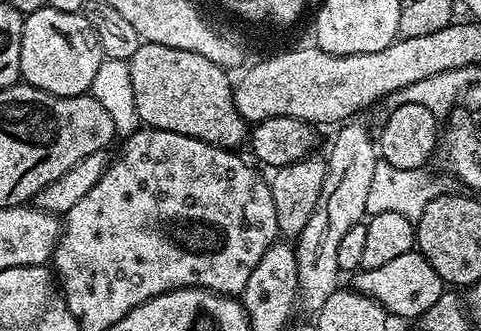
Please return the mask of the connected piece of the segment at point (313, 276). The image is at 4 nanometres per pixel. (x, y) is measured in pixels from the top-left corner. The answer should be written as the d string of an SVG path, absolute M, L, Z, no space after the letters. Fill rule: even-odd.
M348 120L334 131L336 134L331 142L331 151L325 154L327 171L325 184L321 188L321 200L317 200L317 208L313 208L309 224L305 224L294 243L299 281L297 302L302 309L304 306L311 312L319 311L321 304L325 304L325 300L329 300L329 296L340 289L341 271L337 264L337 248L341 245L341 236L345 236L349 228L360 225L367 214L365 200L368 199L372 183L373 168L379 160L377 142L373 134L355 121Z

